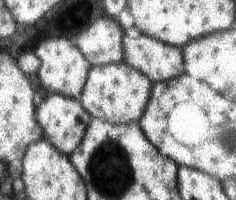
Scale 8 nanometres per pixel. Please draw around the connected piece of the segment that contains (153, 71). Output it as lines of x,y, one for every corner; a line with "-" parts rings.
125,22
123,31
124,62
136,71
142,72
153,84
179,78
184,73
182,48
173,47
144,35
137,30
137,27
133,26
132,22

